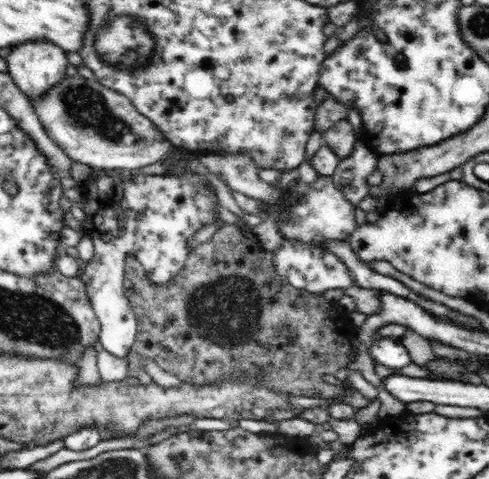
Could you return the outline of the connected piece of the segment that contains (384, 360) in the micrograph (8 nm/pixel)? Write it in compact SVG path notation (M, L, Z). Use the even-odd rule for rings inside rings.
M384 336L380 340L373 340L369 353L374 365L380 364L380 366L395 370L404 368L412 362L408 351L402 345L401 337L388 338Z

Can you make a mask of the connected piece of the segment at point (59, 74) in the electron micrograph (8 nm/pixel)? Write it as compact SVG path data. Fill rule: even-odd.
M28 40L8 50L10 52L4 54L7 61L7 73L12 77L16 86L31 100L44 96L44 92L67 76L65 70L69 63L65 57L66 52L51 42Z

